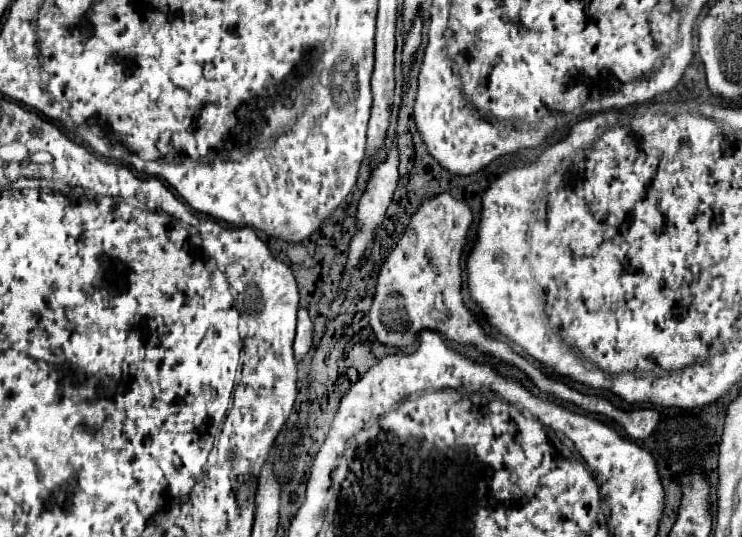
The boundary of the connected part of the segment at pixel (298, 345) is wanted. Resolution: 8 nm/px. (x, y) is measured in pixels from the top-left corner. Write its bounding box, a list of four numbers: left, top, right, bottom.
[294,309,314,361]

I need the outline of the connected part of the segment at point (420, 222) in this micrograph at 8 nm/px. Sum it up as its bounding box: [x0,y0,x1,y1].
[368,193,660,441]

